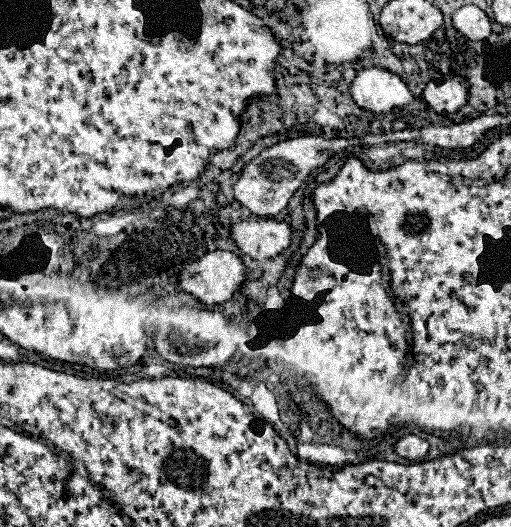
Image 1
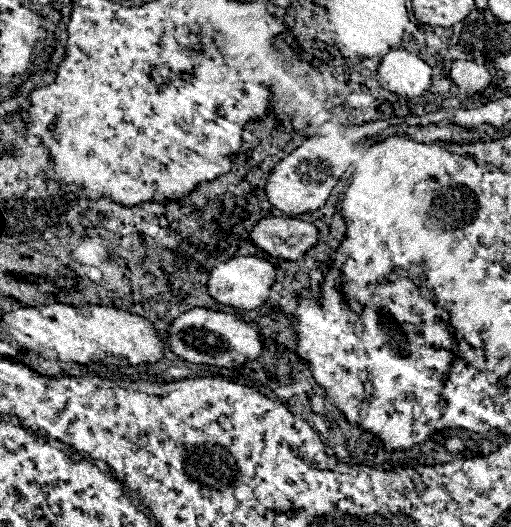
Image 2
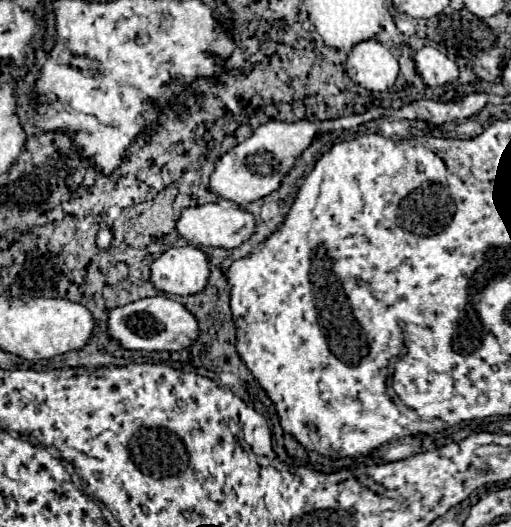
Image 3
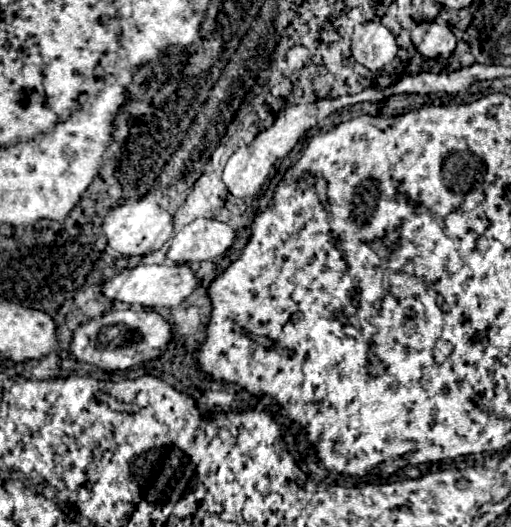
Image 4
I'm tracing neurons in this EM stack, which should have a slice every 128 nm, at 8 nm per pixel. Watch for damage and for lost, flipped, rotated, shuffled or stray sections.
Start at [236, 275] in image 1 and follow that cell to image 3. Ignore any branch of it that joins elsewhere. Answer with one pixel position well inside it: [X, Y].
[184, 271]

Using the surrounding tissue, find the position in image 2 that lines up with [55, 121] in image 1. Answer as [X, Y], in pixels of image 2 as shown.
[98, 129]

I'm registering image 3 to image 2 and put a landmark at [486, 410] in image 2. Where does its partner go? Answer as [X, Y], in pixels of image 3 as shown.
[445, 399]

